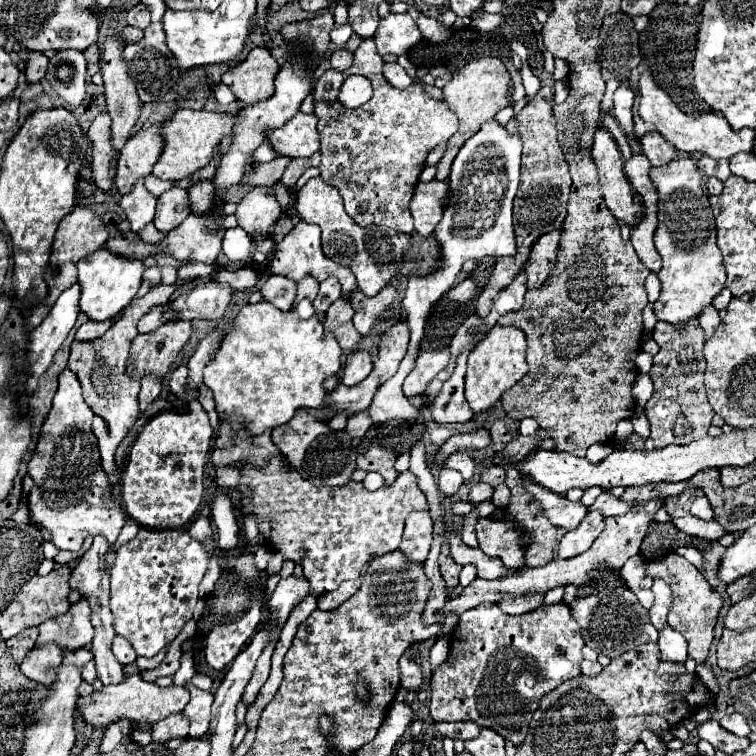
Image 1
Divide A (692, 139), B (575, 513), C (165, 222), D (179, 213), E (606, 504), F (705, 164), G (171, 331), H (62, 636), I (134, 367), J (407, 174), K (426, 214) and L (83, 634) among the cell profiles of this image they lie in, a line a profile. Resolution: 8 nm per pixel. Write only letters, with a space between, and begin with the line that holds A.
A
B
C D
E
F
G I
H L
J
K

